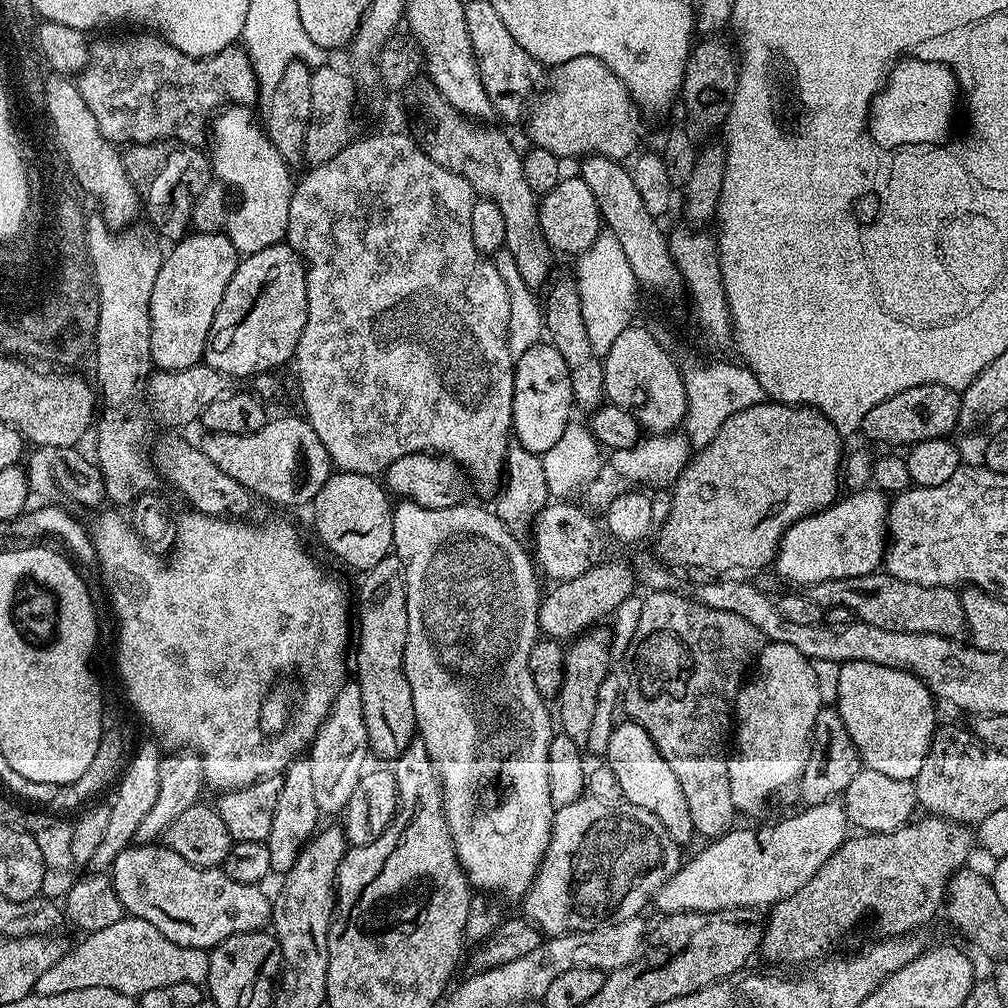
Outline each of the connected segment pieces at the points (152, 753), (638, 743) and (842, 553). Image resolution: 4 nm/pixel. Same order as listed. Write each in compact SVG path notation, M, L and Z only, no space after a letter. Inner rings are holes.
M144 744L133 754L129 764L127 761L126 767L119 777L120 785L118 785L119 780L115 785L115 788L117 787L116 797L107 805L110 810L110 819L105 833L102 834L102 842L98 842L98 850L94 850L94 855L88 865L93 873L107 873L111 869L112 863L118 858L118 854L122 854L135 841L136 831L142 824L142 818L146 818L146 814L150 814L150 810L154 808L154 802L158 798L160 789L158 772L161 759L162 752L159 752L152 744Z
M624 718L617 723L610 734L610 746L606 753L606 764L614 770L614 778L618 778L618 786L622 786L624 800L634 806L642 806L642 810L650 810L662 826L674 838L674 842L687 846L696 832L694 822L690 818L690 806L686 806L686 794L682 794L682 786L678 786L678 777L670 770L670 762L662 758L658 746L634 721Z
M872 486L853 491L835 504L811 516L804 516L786 530L776 550L774 569L792 586L865 576L883 565L886 551L886 521L889 497Z

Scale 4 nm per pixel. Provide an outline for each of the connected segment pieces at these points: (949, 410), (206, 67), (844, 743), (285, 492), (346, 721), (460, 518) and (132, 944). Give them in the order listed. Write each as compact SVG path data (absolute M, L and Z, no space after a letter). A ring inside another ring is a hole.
M923 384L914 386L910 390L902 390L890 398L886 398L886 402L878 402L878 406L874 406L874 410L870 410L870 414L866 414L866 418L862 418L860 432L862 436L873 440L876 444L904 444L903 446L926 442L930 438L951 437L953 435L951 432L957 431L960 422L960 398L961 393L957 389L937 384Z
M155 34L136 35L140 36L124 36L121 40L93 43L88 54L88 65L80 71L75 81L86 106L90 106L95 120L98 121L98 130L102 130L105 138L113 144L127 146L179 142L196 146L206 136L204 112L227 104L252 106L258 100L255 71L251 58L243 47L233 46L213 56L197 58L182 54L182 50L178 50L173 44L167 44Z
M822 706L814 718L814 730L808 750L808 761L800 776L798 791L805 805L825 804L828 800L843 797L844 791L862 769L860 755L846 731L846 722L835 706Z
M300 414L269 419L262 430L250 434L222 434L213 432L205 435L202 447L206 458L230 474L234 482L242 482L253 497L269 500L272 504L285 504L296 508L299 504L311 505L334 471L334 465L322 438L314 434L314 426Z
M345 683L334 698L331 712L312 739L309 760L314 778L314 800L318 802L321 813L343 813L350 802L350 794L354 794L354 786L358 786L358 782L364 777L364 763L370 760L366 718L362 714L362 690L359 684Z
M404 498L401 499L401 504L397 503L392 509L392 521L394 522L394 534L392 535L392 547L394 554L402 562L404 567L404 585L406 586L406 618L408 619L408 633L406 634L406 650L404 651L404 673L406 674L406 682L410 682L410 694L414 694L414 714L416 715L416 730L418 733L419 743L424 745L424 749L428 751L428 756L432 760L433 766L436 768L436 773L440 775L440 791L444 793L444 817L448 823L450 830L450 838L454 842L454 850L456 857L460 863L460 869L467 876L469 884L473 889L480 890L485 888L488 892L501 892L504 896L516 896L522 898L528 893L529 886L532 885L532 879L536 876L536 871L540 869L542 858L548 849L548 843L552 837L552 818L554 815L554 807L550 796L550 744L554 735L554 716L546 705L545 697L541 696L538 686L534 686L534 678L530 678L530 650L535 646L538 633L540 632L540 601L542 599L542 588L540 592L540 584L536 581L538 577L537 569L534 567L533 557L530 555L529 549L523 548L516 541L517 533L509 528L496 516L495 511L484 508L479 508L476 504L468 504L469 502L461 502L450 506L449 508L427 508L421 504L415 504L413 500Z
M125 914L106 930L89 932L77 948L69 947L50 970L38 978L34 992L38 995L64 994L84 987L109 987L110 990L139 998L146 990L174 986L174 982L203 985L208 978L210 958L202 948L187 948L170 942L150 922Z

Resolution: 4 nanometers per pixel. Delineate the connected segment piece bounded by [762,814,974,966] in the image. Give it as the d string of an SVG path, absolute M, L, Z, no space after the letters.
M928 814L923 818L925 820L909 822L892 832L856 834L845 840L844 845L820 867L818 874L814 874L814 878L802 886L802 890L771 905L769 912L772 913L766 916L763 954L765 952L772 960L788 962L792 964L790 966L802 960L815 961L831 953L828 951L832 948L832 940L842 939L844 932L850 931L863 916L871 912L876 912L877 918L884 920L885 933L889 937L915 933L920 930L916 928L930 923L936 911L939 908L941 911L945 903L946 889L954 873L971 854L972 844L974 848L974 832L971 827L945 820L942 816Z

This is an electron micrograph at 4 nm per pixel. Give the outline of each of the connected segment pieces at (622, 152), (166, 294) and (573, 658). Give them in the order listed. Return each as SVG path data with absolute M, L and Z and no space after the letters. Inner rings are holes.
M597 56L570 58L563 61L559 68L560 77L540 101L535 101L536 109L534 104L532 117L531 112L527 117L531 143L561 158L598 155L627 161L640 144L642 112L624 83Z
M193 231L171 248L158 270L154 294L150 294L150 350L157 369L177 372L203 361L214 314L242 256L224 232Z
M604 626L585 631L567 645L564 654L564 677L560 693L554 698L554 708L556 704L559 731L568 735L579 746L587 745L590 725L594 722L594 709L598 706L598 689L612 671L612 652L608 649L608 632Z

